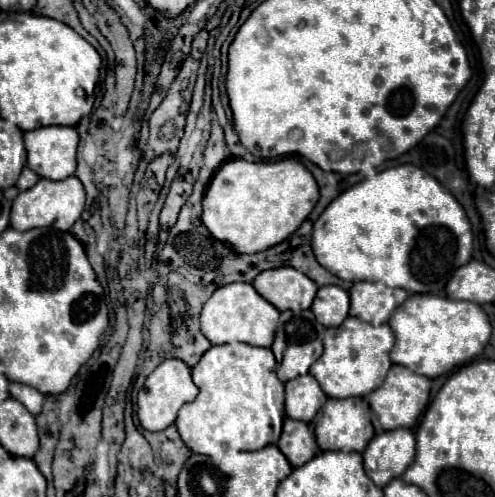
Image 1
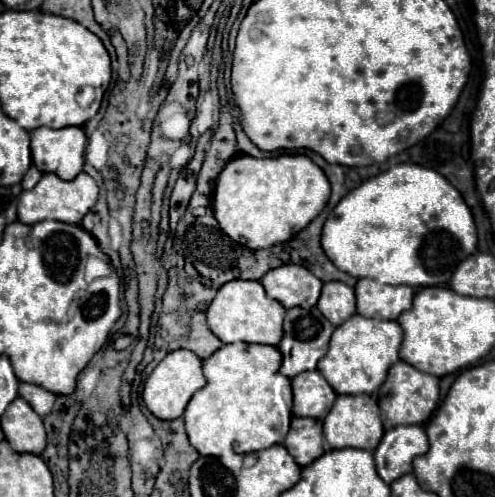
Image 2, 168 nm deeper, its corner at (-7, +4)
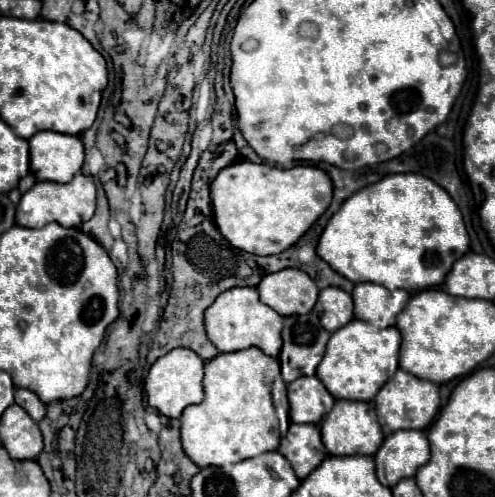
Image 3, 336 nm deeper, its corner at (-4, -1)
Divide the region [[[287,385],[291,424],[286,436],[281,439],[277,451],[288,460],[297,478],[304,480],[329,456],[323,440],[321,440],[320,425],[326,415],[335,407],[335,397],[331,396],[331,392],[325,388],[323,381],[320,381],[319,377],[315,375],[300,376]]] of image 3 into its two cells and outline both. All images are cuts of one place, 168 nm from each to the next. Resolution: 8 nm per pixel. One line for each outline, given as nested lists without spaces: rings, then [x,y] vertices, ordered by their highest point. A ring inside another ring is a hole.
[[[315,375],[300,376],[287,385],[291,423],[320,426],[335,407],[335,397],[331,396],[323,381]]]
[[[291,423],[277,451],[288,460],[300,480],[307,478],[329,456],[321,440],[320,426],[305,423]]]

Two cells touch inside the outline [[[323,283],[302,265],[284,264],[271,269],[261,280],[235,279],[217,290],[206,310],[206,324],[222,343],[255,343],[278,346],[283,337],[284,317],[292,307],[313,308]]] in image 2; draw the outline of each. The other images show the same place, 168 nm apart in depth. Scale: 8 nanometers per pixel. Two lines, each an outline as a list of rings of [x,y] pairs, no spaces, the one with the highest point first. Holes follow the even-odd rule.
[[[284,264],[271,269],[260,280],[267,296],[279,301],[285,309],[313,308],[322,291],[323,283],[302,265]]]
[[[235,279],[217,290],[206,310],[206,324],[222,343],[255,343],[278,346],[283,337],[287,309],[267,296],[260,280]]]

